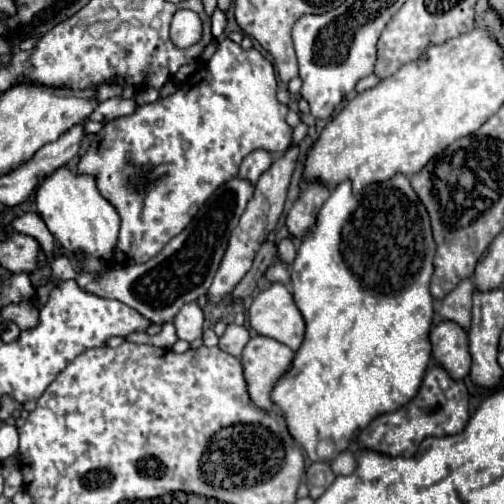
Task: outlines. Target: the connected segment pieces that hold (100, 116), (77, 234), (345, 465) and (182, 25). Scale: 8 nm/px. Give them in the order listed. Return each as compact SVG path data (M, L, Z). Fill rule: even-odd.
M114 97L108 101L102 101L98 105L98 109L88 117L90 121L98 121L98 123L110 123L118 117L126 117L130 113L134 113L134 109L138 109L134 99L124 99L124 97Z
M60 167L36 189L36 203L46 227L56 237L58 245L62 245L70 257L76 257L74 263L82 273L102 273L102 269L108 269L108 261L114 259L114 245L118 243L120 217L98 193L92 177L76 175Z
M349 450L341 453L331 464L331 469L337 475L349 475L357 466L354 454Z
M182 9L174 13L170 25L170 37L174 43L178 43L178 47L194 45L200 39L200 35L202 35L202 23L194 11Z

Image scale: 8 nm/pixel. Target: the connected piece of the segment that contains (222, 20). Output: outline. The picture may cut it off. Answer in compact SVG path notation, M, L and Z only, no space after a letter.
M216 9L214 15L212 15L212 35L220 37L222 31L224 31L224 27L226 27L226 15L224 15L224 11Z

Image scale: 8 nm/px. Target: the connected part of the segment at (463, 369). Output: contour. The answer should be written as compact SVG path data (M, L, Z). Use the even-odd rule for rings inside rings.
M440 321L432 325L430 335L432 357L450 373L454 379L464 379L470 371L470 351L468 351L468 335L454 321Z

